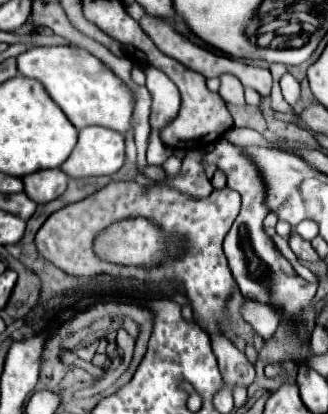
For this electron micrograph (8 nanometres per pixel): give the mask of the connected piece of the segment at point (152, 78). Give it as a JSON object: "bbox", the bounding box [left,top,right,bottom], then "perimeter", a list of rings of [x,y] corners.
{"bbox":[141,64,179,133],"perimeter":[[[147,64],[141,65],[147,75],[147,89],[151,93],[151,115],[149,123],[153,129],[159,133],[173,121],[173,117],[179,111],[179,91],[173,81],[169,81],[167,75],[157,71],[155,67],[149,67]]]}

